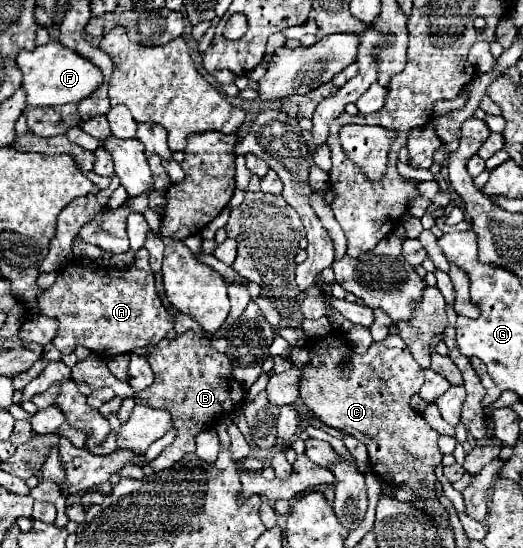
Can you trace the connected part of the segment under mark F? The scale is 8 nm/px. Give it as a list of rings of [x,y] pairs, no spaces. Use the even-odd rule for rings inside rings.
[[[48,42],[36,46],[32,52],[18,52],[16,64],[22,72],[22,88],[26,92],[26,102],[30,106],[62,106],[68,102],[80,102],[90,96],[102,82],[102,72],[70,48],[60,42]]]

